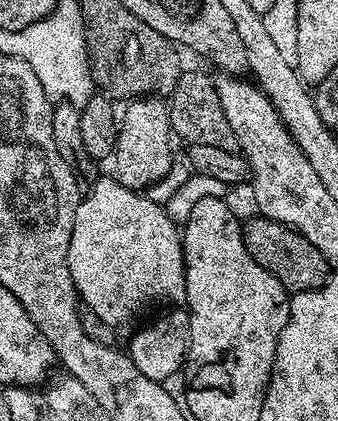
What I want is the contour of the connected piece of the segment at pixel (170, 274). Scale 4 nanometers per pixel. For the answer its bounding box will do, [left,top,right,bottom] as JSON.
[67,177,186,329]

